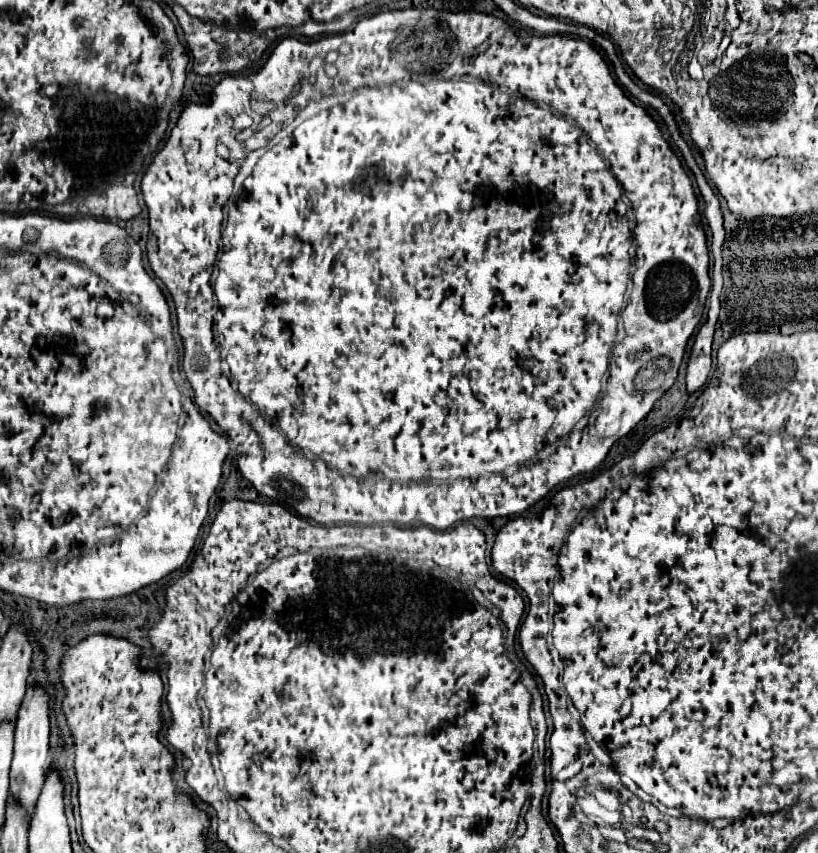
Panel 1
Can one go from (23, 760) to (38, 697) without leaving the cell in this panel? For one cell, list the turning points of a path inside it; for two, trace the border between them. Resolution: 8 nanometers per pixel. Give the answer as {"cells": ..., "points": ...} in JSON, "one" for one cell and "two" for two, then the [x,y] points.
{"cells":"one","points":[[25,730]]}

